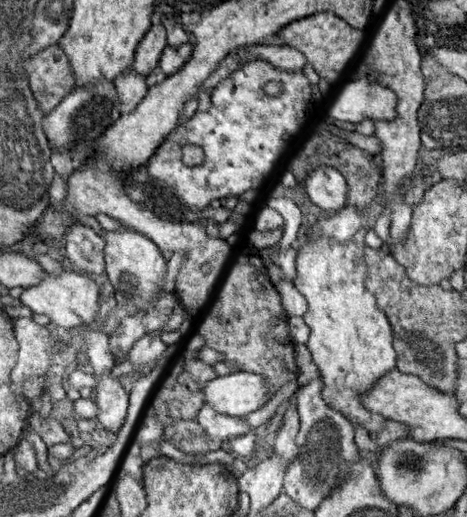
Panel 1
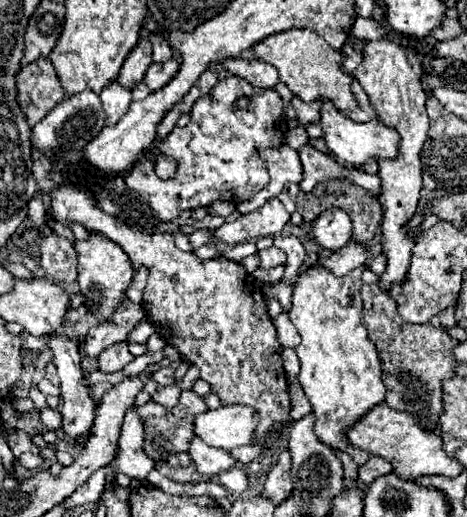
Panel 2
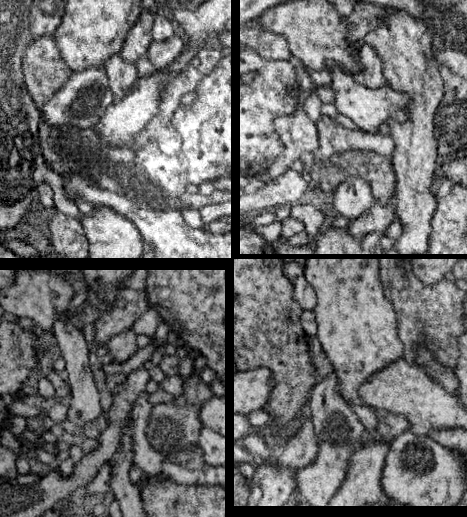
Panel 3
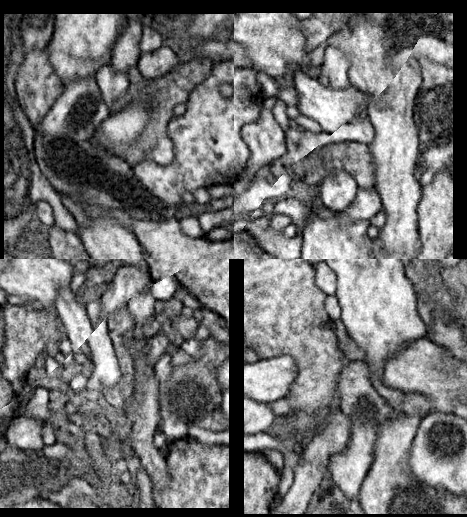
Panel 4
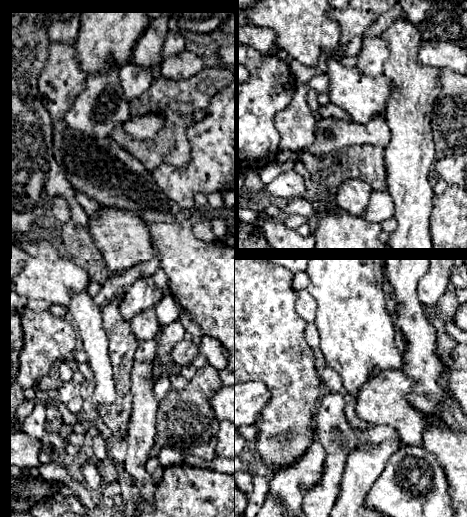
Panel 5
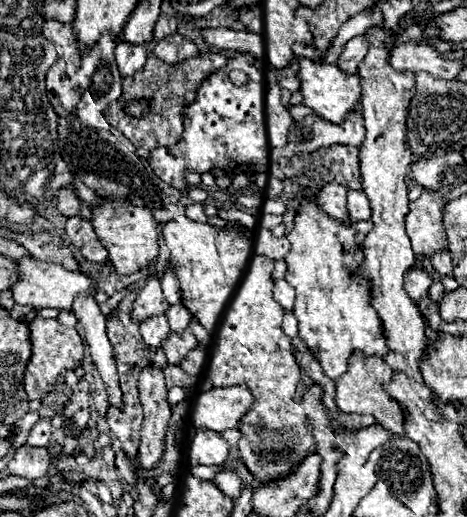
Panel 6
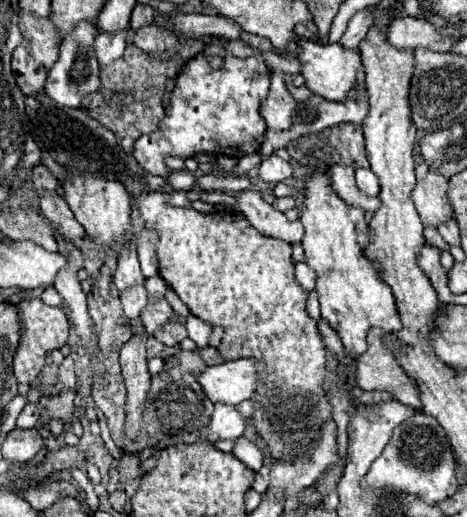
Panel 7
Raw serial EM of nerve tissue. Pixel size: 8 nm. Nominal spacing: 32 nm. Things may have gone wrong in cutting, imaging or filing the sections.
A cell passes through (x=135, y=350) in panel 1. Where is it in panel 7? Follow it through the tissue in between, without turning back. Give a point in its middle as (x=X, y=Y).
(x=133, y=299)

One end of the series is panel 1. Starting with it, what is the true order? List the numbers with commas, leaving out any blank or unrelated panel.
1, 2, 3, 4, 5, 6, 7

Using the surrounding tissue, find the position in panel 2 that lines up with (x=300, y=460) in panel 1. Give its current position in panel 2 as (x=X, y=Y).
(x=292, y=496)

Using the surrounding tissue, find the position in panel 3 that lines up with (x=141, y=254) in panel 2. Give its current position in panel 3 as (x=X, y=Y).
(x=151, y=232)

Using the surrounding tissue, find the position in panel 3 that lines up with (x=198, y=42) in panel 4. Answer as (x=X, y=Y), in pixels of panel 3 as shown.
(x=208, y=34)

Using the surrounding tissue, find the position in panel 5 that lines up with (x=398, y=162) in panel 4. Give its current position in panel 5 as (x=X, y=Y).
(x=414, y=168)

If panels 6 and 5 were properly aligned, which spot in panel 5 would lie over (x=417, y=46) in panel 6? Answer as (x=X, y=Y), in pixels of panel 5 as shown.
(x=439, y=45)

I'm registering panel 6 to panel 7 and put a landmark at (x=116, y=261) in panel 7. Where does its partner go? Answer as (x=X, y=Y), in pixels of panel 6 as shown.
(x=138, y=286)

